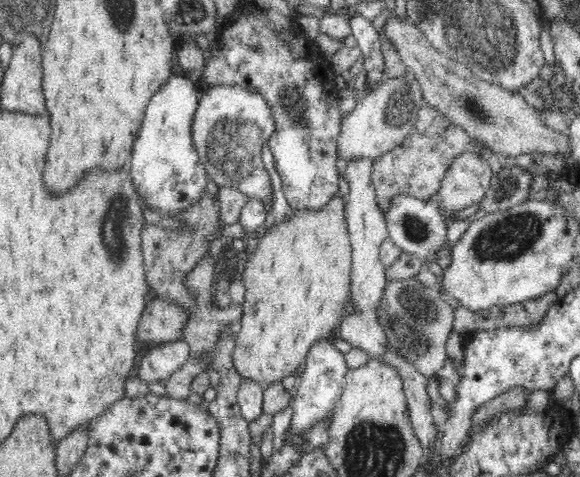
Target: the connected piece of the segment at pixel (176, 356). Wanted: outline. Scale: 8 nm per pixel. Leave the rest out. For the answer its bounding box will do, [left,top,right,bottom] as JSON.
[138,339,191,383]

